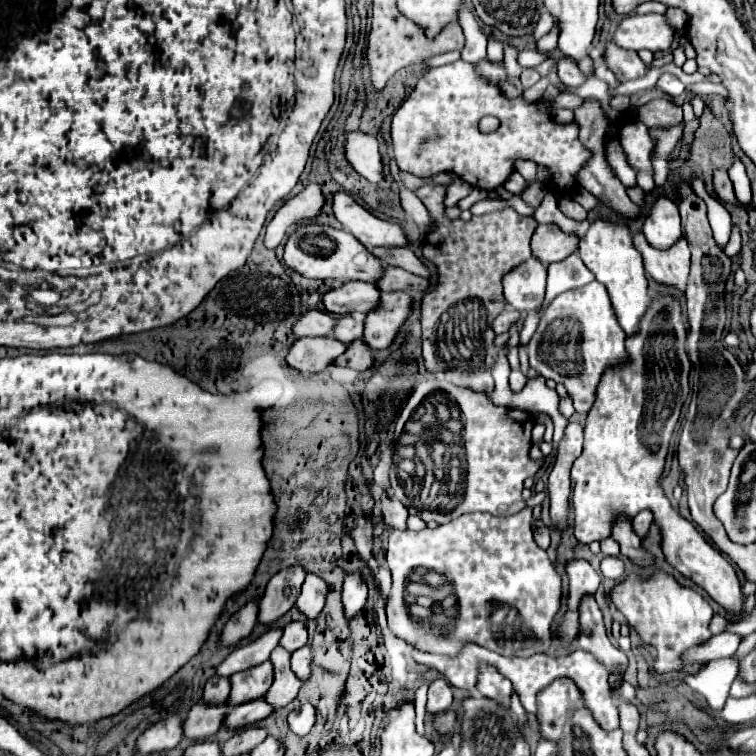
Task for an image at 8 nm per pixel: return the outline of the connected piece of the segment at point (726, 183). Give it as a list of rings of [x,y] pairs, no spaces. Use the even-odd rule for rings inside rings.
[[[714,169],[714,173],[712,173],[712,183],[714,183],[716,199],[718,199],[720,203],[740,205],[740,207],[744,207],[744,209],[750,209],[748,205],[742,205],[742,203],[736,199],[736,195],[734,195],[734,187],[732,187],[732,181],[730,181],[726,169]]]

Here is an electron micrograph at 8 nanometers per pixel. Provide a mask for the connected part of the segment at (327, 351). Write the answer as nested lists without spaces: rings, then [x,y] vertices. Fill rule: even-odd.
[[[300,337],[290,345],[286,363],[302,373],[320,373],[344,351],[346,345],[330,337]]]

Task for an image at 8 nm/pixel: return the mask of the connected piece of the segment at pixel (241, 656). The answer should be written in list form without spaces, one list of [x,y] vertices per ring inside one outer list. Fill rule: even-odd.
[[[274,629],[274,631],[268,631],[264,633],[260,639],[244,645],[244,647],[238,647],[234,649],[218,667],[218,675],[220,677],[232,677],[234,673],[240,673],[240,671],[246,671],[248,667],[256,667],[258,663],[264,663],[270,653],[274,651],[274,647],[278,645],[278,639],[280,639],[282,631],[280,629]]]

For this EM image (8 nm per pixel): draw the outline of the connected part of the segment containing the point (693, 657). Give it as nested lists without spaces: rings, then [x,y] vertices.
[[[734,633],[714,635],[708,639],[708,643],[702,643],[700,647],[694,647],[692,651],[688,651],[688,655],[684,655],[684,663],[706,665],[706,663],[722,659],[722,657],[732,657],[740,645],[740,639],[742,637],[738,637]]]

